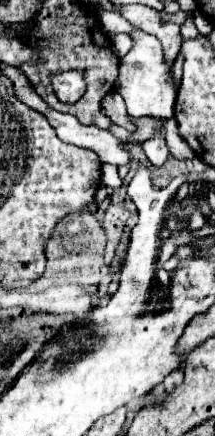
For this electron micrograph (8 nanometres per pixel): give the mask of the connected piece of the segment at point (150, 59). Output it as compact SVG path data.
M134 28L130 38L134 40L134 48L120 59L118 75L118 92L122 94L128 106L128 114L132 118L142 118L142 116L172 118L174 102L176 102L176 88L174 88L174 78L170 76L170 68L164 58L162 44L154 36L148 36L138 28Z

